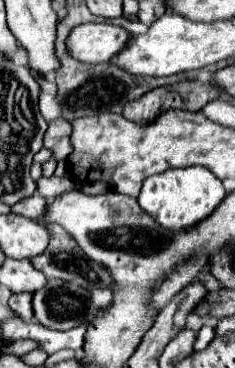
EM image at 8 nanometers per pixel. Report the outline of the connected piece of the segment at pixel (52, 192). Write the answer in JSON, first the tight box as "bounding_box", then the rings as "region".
{"bounding_box":[38,176,74,200],"region":[[[50,176],[50,178],[40,178],[38,182],[38,192],[48,200],[56,200],[58,196],[66,194],[68,190],[74,190],[74,182],[70,182],[68,178],[58,178],[58,176]]]}

